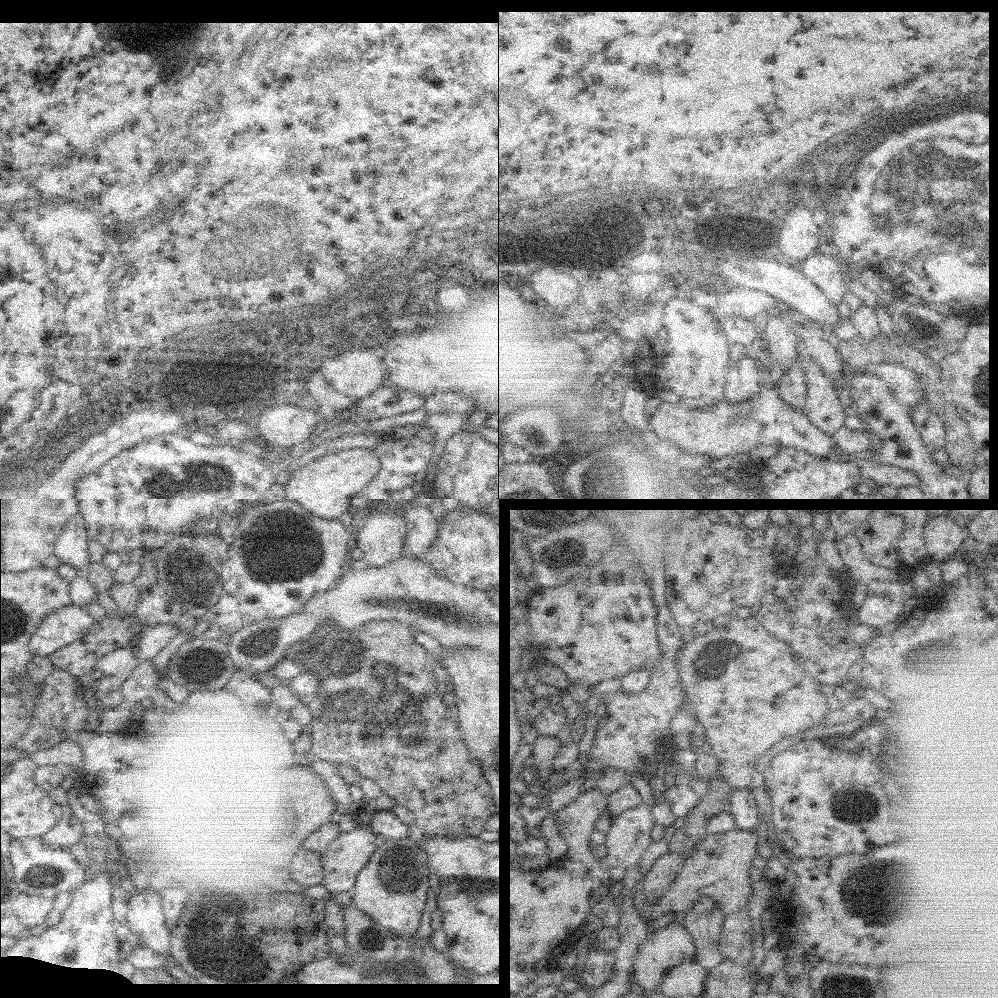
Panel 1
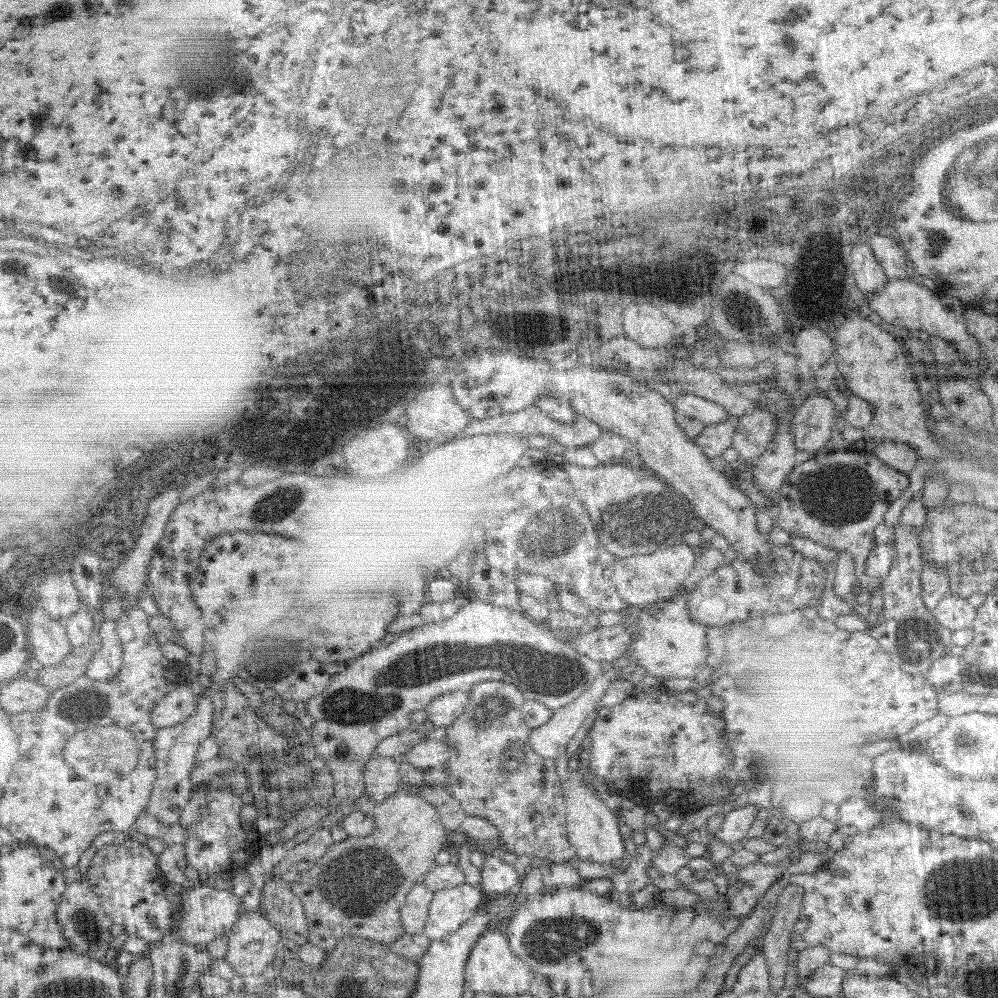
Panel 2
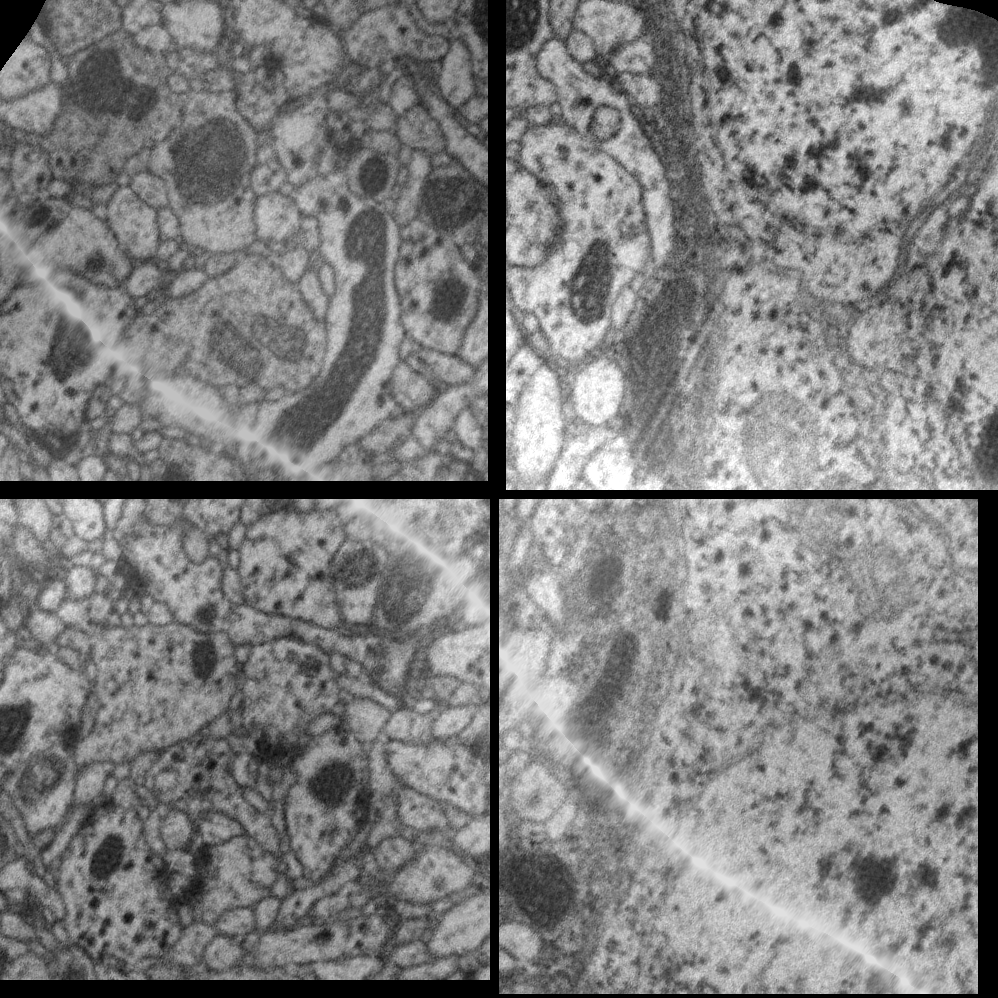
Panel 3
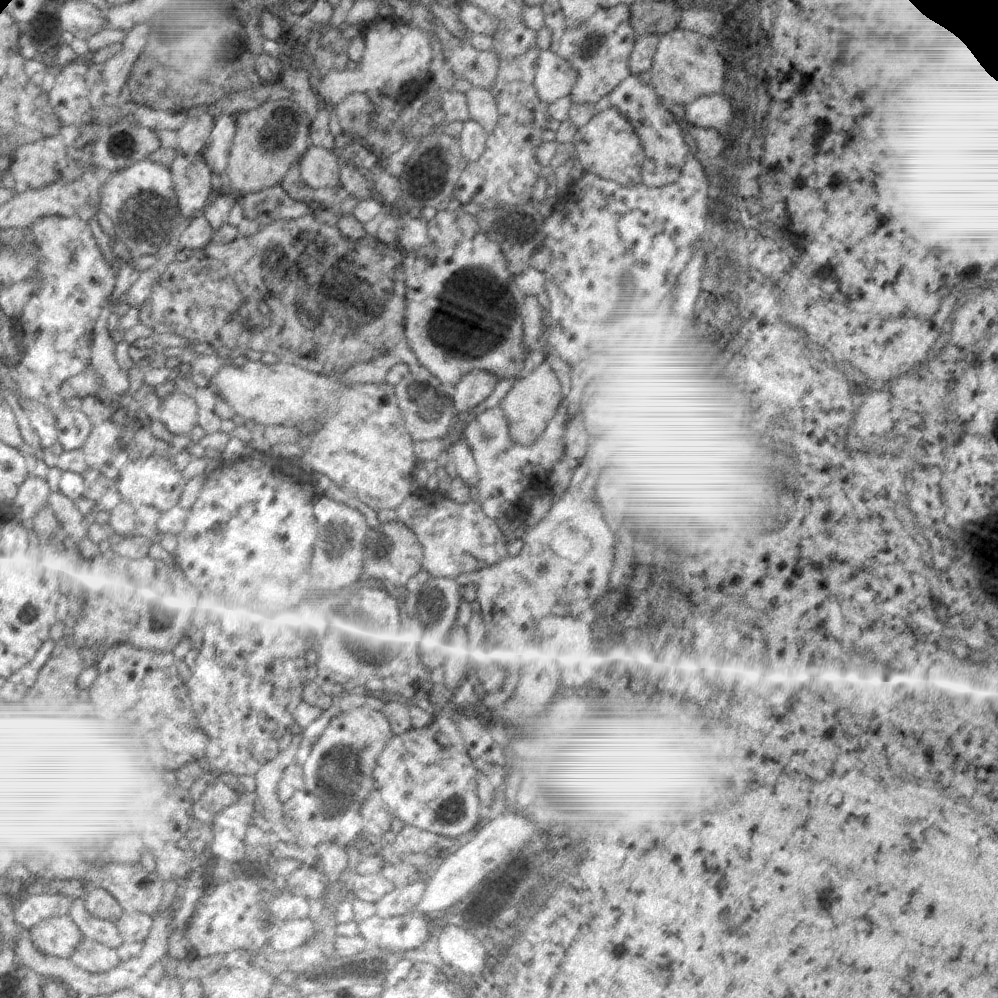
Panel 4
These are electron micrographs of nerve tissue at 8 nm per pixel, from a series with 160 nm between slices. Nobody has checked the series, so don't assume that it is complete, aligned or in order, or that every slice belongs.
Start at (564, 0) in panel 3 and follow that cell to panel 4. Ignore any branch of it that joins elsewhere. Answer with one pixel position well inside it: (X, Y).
(647, 15)

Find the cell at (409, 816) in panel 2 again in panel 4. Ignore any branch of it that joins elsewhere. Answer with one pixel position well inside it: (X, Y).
(267, 138)

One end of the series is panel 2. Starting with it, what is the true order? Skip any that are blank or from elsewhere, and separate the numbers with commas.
2, 3, 1, 4

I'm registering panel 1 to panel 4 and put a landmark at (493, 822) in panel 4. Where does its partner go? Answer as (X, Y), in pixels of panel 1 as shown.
(679, 279)

